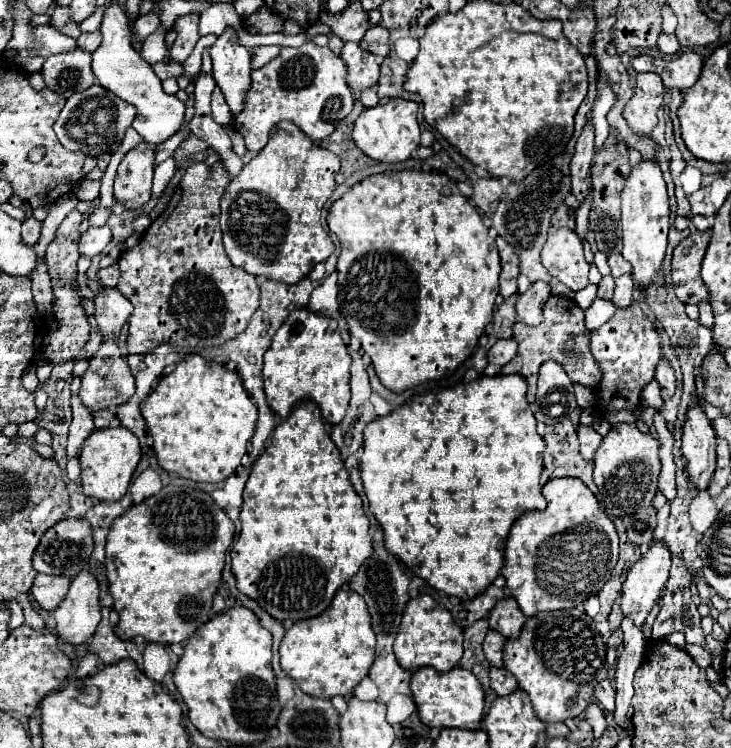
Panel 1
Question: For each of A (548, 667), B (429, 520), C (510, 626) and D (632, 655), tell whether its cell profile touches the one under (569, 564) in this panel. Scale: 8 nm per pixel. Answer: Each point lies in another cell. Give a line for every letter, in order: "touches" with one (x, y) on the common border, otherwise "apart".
A: touches (554, 610)
B: touches (517, 519)
C: touches (519, 606)
D: apart

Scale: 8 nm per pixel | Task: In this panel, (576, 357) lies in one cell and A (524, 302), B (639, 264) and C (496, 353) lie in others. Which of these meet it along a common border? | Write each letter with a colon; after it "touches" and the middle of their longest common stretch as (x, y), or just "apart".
A: touches (542, 316)
B: apart
C: touches (515, 354)

